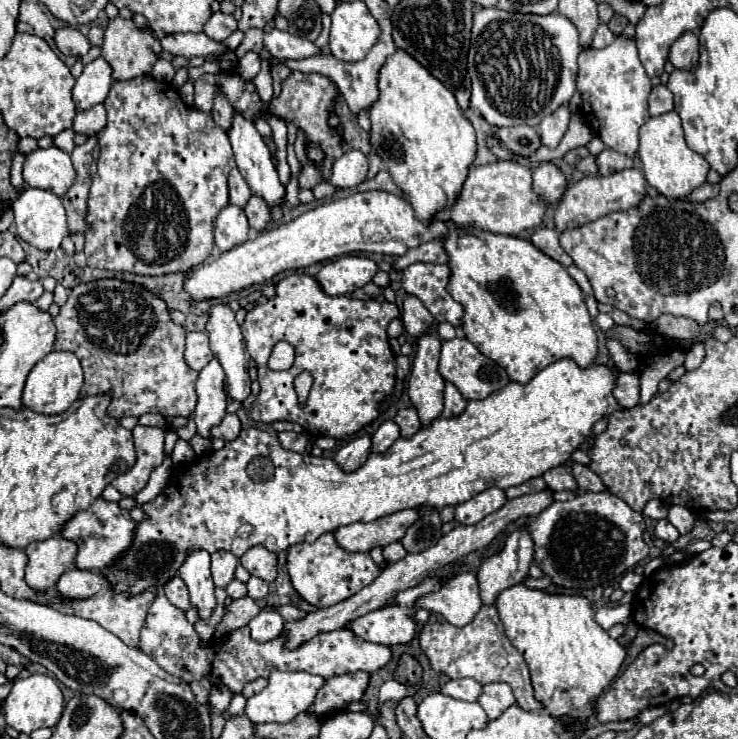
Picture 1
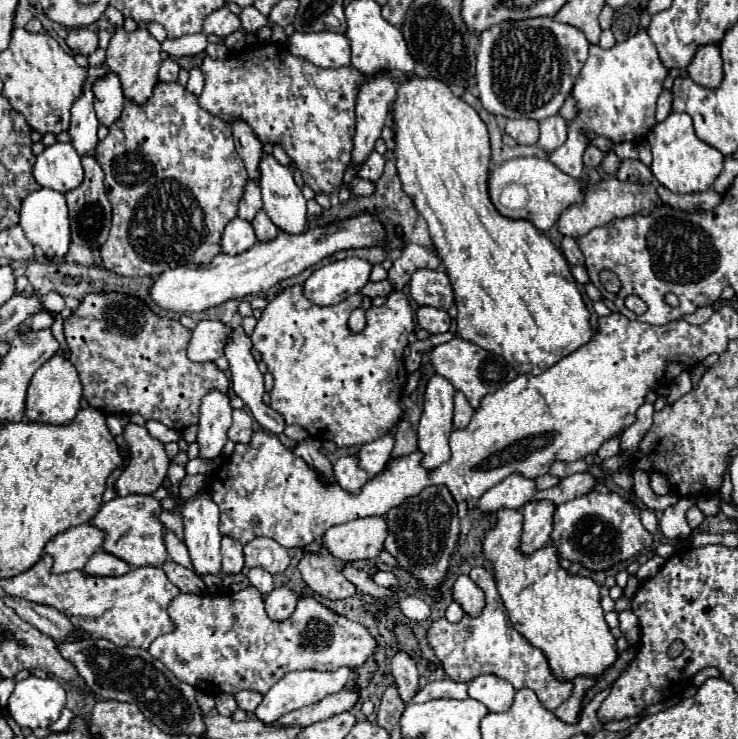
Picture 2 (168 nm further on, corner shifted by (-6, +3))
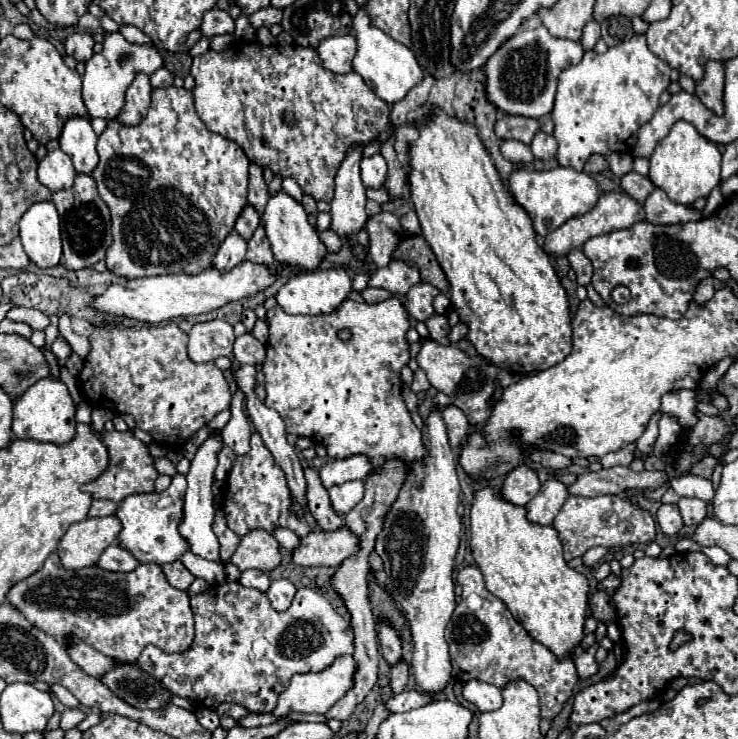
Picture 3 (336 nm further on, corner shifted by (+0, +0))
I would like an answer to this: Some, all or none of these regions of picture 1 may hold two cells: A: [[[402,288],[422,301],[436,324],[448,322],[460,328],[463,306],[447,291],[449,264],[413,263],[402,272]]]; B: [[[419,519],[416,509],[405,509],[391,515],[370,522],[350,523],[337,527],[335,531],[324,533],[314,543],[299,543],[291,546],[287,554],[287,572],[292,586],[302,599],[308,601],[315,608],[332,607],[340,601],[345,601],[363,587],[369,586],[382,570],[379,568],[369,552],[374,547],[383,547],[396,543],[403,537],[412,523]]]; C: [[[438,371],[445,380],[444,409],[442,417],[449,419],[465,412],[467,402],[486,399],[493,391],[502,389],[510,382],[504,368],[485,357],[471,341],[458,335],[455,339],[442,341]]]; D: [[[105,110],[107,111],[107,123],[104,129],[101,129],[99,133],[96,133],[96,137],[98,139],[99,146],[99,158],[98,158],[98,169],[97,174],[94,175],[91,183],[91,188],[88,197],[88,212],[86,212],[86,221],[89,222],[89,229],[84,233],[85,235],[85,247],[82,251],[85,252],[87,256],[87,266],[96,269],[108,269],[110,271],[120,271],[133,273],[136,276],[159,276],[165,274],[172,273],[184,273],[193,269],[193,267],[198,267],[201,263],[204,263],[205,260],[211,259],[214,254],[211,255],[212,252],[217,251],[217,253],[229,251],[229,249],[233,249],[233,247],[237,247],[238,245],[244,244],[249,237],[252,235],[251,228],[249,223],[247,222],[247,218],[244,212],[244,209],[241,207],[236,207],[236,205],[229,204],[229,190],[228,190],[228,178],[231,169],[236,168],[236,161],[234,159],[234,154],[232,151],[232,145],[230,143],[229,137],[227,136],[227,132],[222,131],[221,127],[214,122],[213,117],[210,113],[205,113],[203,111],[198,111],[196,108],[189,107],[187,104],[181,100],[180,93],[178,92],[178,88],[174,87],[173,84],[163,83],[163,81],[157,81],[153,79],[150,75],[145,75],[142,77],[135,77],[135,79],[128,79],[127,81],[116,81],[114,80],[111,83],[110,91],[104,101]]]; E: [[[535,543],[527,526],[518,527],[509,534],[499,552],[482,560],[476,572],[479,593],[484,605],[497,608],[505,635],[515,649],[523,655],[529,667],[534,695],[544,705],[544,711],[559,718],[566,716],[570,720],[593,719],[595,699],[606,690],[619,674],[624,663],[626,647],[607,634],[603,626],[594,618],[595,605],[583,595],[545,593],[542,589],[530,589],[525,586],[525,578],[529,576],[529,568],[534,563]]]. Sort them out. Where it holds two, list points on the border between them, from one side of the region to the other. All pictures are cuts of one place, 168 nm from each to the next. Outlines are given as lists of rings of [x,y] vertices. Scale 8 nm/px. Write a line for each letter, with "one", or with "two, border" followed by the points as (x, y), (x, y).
A: one
B: two, border (332, 532), (336, 542), (345, 550), (349, 552), (368, 552)
C: two, border (446, 382), (450, 382), (467, 401)
D: two, border (230, 204), (227, 204), (218, 213), (213, 222), (213, 245), (215, 250)
E: two, border (522, 581), (505, 588), (496, 597), (495, 603)

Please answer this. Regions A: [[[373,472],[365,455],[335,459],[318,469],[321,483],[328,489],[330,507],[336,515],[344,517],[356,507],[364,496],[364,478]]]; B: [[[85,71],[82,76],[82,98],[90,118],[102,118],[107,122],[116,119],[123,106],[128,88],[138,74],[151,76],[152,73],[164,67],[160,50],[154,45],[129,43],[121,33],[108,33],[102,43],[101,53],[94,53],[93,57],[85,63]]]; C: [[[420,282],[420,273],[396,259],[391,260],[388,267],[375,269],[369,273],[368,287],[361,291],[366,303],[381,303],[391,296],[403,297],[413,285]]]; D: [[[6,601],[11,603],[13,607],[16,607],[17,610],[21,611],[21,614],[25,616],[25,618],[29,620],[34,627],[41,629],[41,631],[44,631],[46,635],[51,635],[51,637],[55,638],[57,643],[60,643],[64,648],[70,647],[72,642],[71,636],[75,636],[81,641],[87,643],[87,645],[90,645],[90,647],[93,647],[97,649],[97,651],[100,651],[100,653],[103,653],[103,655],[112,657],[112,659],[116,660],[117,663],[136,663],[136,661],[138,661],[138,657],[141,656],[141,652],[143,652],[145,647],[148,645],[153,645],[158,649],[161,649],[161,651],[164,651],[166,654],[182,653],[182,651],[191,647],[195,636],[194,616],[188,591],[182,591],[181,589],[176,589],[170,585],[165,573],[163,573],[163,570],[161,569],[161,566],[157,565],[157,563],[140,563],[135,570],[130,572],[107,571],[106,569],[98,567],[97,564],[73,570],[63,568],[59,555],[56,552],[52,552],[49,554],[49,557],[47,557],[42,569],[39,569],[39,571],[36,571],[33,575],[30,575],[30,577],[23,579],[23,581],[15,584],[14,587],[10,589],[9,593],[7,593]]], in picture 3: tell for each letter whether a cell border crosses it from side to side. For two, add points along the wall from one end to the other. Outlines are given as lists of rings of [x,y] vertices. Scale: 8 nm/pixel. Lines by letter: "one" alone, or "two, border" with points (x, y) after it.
A: two, border (363, 481), (358, 479), (349, 480), (334, 485), (328, 490)
B: one
C: two, border (368, 287), (386, 288), (394, 295)
D: one

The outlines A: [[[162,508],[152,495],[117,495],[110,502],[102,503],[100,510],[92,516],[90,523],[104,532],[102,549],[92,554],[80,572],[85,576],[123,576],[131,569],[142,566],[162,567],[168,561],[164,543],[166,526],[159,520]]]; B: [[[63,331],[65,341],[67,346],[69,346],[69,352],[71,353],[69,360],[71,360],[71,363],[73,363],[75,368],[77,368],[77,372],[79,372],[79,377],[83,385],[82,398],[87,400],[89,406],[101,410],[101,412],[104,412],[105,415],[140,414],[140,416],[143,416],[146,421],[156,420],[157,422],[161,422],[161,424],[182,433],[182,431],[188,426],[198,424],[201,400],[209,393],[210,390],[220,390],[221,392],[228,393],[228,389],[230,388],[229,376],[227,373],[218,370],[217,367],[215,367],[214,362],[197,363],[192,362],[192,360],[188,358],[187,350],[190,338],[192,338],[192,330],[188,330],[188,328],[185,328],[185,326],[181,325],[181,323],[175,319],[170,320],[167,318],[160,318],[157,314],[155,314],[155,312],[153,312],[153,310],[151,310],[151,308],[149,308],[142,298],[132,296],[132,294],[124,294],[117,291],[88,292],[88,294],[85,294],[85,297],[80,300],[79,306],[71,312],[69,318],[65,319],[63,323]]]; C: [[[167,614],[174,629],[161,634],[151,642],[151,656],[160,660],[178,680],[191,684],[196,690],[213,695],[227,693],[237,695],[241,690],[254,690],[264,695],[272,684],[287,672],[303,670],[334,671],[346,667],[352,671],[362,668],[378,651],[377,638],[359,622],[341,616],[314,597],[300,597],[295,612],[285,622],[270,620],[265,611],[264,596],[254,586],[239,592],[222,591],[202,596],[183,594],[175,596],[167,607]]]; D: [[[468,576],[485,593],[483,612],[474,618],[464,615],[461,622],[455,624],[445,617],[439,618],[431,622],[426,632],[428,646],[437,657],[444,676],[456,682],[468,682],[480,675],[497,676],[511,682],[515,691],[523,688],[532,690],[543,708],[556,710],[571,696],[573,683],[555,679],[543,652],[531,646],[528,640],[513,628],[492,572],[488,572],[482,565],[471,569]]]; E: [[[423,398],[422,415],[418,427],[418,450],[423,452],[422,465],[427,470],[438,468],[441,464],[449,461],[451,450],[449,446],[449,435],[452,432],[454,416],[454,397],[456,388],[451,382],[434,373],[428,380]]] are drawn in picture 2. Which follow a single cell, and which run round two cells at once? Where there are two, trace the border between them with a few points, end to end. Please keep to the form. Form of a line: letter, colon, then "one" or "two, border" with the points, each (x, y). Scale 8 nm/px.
A: two, border (102, 548), (104, 551), (119, 557), (132, 568)
B: one
C: one
D: one
E: one

